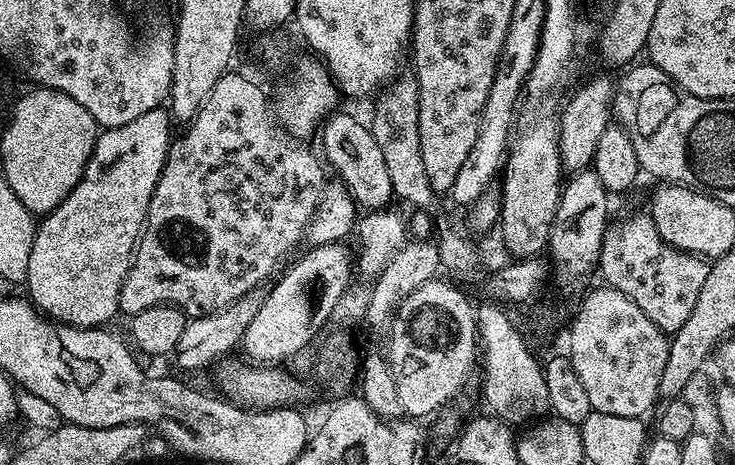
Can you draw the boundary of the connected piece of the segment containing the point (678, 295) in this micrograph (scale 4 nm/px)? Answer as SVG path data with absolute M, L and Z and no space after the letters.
M644 214L628 216L617 224L609 223L604 232L598 272L604 275L603 283L607 287L630 298L665 334L673 334L690 317L699 290L705 285L709 265L705 257L671 248L658 234L651 215Z

